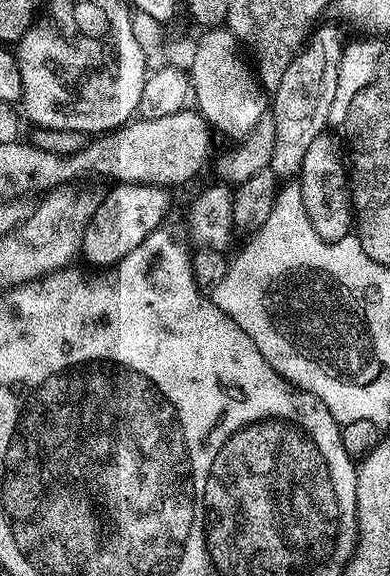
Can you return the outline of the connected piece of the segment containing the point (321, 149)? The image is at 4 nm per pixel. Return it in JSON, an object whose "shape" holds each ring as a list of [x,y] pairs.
{"shape":[[[328,132],[322,133],[307,149],[298,173],[298,181],[302,188],[304,207],[310,216],[310,224],[314,224],[318,234],[328,242],[336,242],[353,233],[354,207],[350,174],[345,166],[346,154],[342,149],[341,139],[331,138],[330,135]]]}

